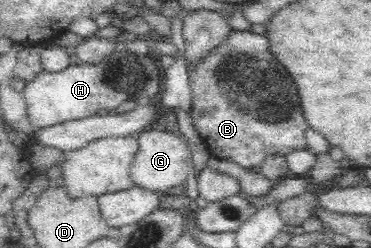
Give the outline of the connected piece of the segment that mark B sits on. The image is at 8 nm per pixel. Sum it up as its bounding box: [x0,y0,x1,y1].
[186,30,309,169]

